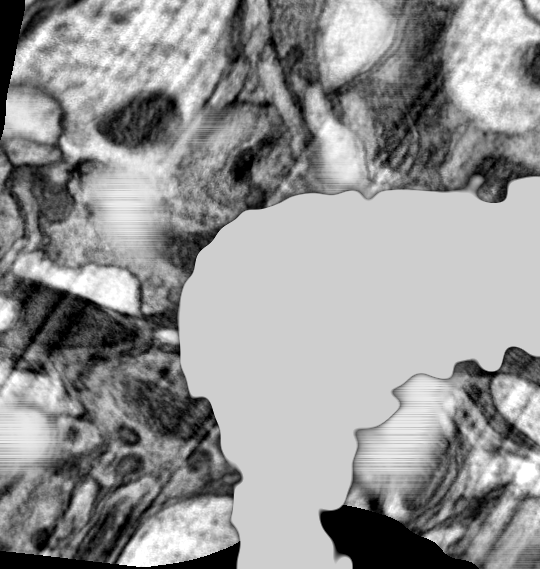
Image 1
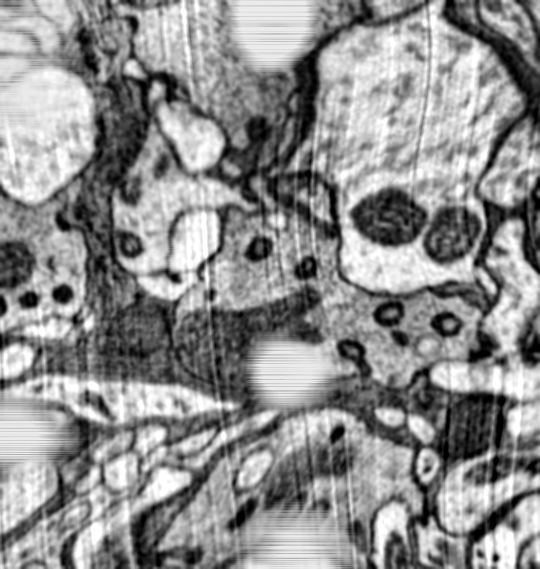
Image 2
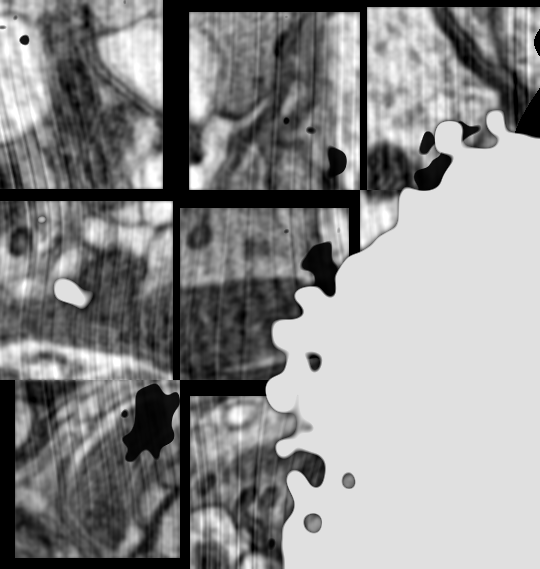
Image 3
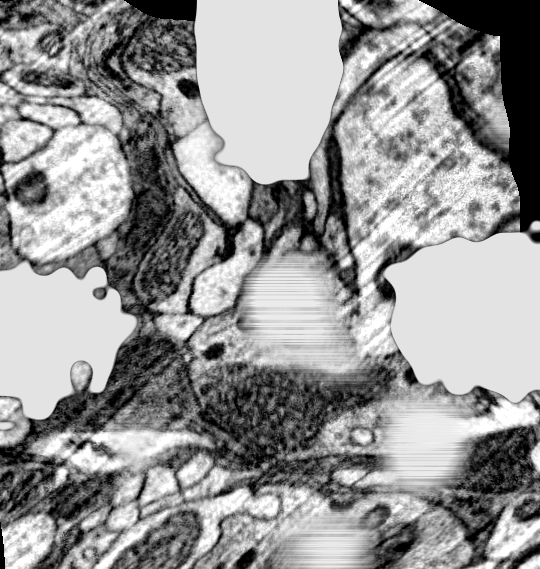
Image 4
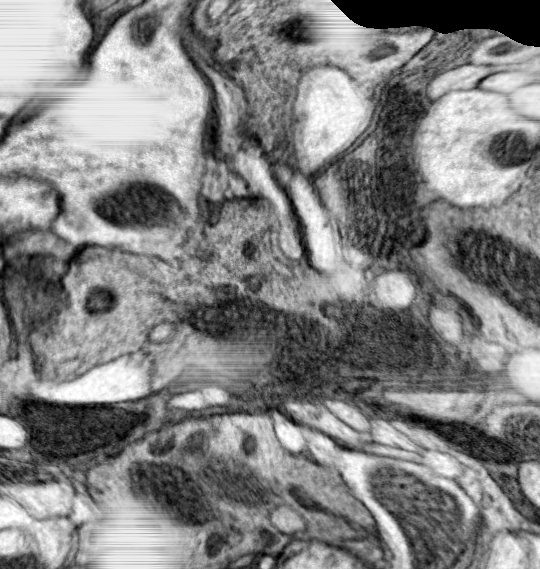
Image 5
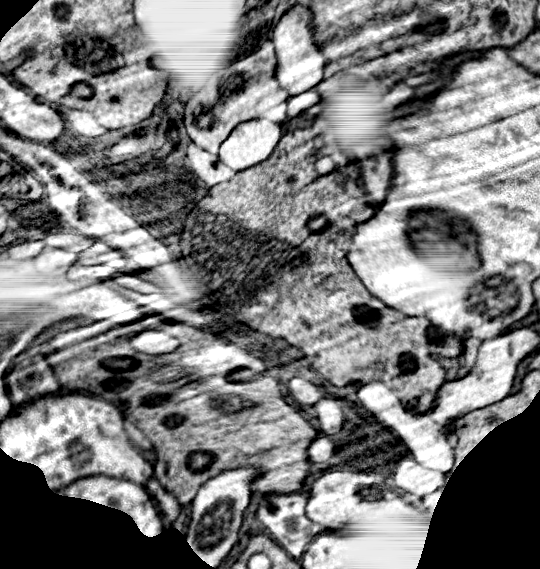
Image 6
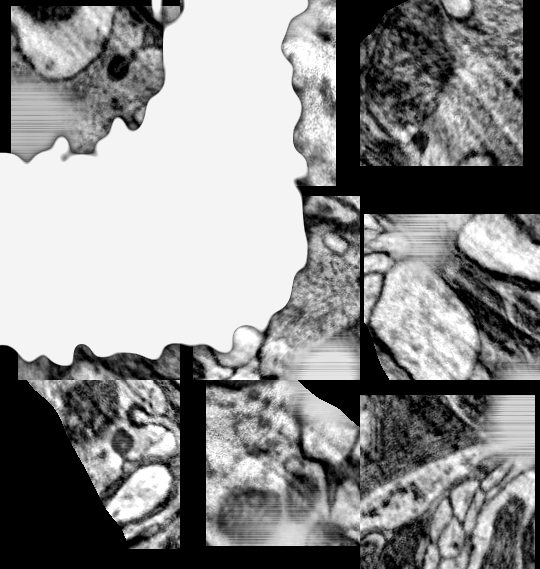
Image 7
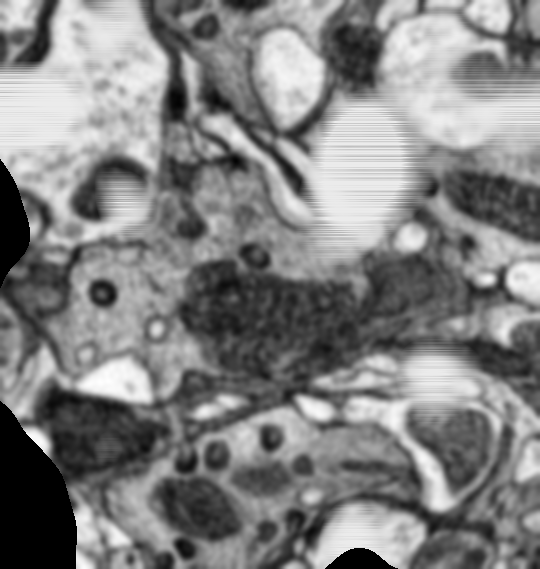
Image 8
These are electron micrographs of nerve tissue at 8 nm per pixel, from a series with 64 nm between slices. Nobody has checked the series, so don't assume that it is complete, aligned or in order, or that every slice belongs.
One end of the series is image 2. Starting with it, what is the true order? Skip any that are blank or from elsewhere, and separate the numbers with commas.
2, 6, 7, 3, 4, 1, 5, 8

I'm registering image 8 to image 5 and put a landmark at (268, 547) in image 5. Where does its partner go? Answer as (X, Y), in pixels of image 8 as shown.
(300, 527)

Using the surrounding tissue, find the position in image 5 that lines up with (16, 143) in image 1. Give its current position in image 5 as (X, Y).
(12, 228)

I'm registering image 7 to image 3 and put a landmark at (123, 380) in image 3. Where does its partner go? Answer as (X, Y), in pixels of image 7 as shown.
(473, 494)

